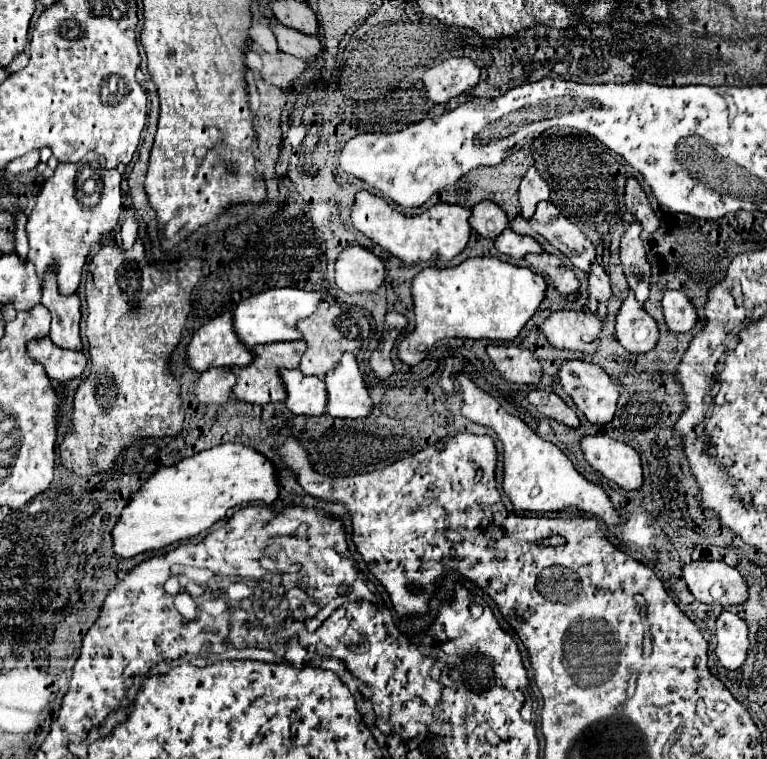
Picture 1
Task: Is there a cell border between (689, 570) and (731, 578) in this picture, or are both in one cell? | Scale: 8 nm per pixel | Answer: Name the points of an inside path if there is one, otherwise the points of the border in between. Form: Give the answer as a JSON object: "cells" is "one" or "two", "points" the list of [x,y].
{"cells":"one","points":[[710,576]]}

